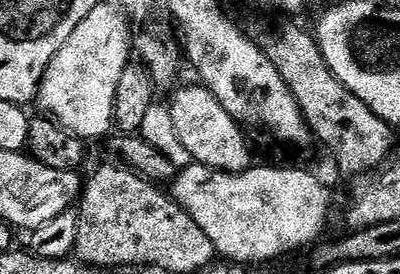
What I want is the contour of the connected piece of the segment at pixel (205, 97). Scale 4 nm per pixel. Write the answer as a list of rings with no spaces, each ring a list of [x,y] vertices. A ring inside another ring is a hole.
[[[186,86],[175,96],[174,103],[170,106],[170,122],[174,125],[174,134],[178,137],[179,144],[194,157],[191,159],[197,165],[223,170],[229,174],[239,174],[255,165],[256,158],[246,139],[247,131],[205,86]]]

